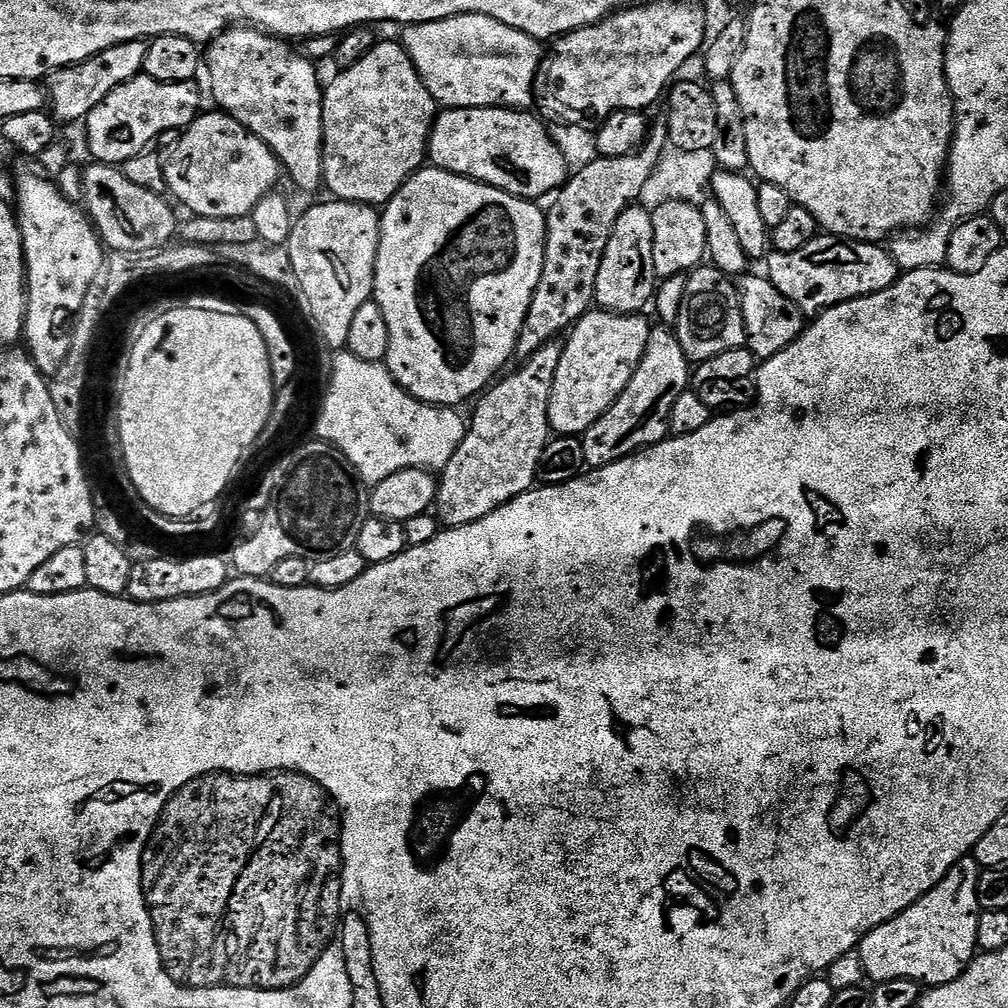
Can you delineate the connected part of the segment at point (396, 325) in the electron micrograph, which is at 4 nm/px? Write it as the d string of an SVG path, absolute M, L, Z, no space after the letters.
M425 166L415 172L394 194L394 198L383 205L380 218L380 241L376 255L376 277L372 283L374 299L386 317L386 327L390 330L390 350L386 367L392 377L410 393L427 404L460 406L463 400L483 393L505 371L504 363L513 359L516 343L524 325L534 290L542 278L544 265L544 239L548 237L548 222L543 207L539 203L512 196L489 184L467 176L455 176L453 172L435 166Z

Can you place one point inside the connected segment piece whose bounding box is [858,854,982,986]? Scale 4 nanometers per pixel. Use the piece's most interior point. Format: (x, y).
(934, 941)

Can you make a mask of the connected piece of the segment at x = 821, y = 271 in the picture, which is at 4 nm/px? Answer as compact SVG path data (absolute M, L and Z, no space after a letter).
M827 234L817 235L816 240L802 246L802 250L772 252L767 257L767 264L766 275L772 285L782 290L782 294L805 314L819 314L839 304L878 294L895 284L902 275L902 269L894 262L887 247Z

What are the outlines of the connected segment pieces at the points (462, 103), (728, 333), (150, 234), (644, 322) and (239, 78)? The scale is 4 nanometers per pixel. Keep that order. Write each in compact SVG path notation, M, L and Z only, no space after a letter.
M455 16L438 22L426 22L425 24L410 24L403 29L402 43L408 52L408 57L414 62L426 90L436 99L441 109L449 108L518 108L528 110L533 107L534 93L536 90L536 71L540 68L542 59L541 41L534 39L530 34L522 34L522 30L514 30L514 26L506 26L489 16Z
M701 266L688 276L686 294L682 298L680 313L674 331L689 361L709 360L726 350L738 350L748 343L746 326L742 318L739 287L733 277L711 266Z
M99 162L89 163L89 168L83 169L84 177L84 199L83 207L90 217L104 246L116 254L153 254L165 249L175 239L179 229L179 219L171 206L159 193L145 190L126 178L124 172L111 164Z
M593 310L572 325L562 344L562 362L558 362L558 374L554 374L554 386L550 390L548 403L548 426L556 436L580 436L587 428L594 426L594 422L598 422L610 406L614 406L646 354L646 342L650 342L653 329L646 317L644 314L623 316L617 312Z
M229 26L211 41L206 48L206 76L212 79L212 96L217 100L219 107L232 116L242 126L246 126L246 130L250 130L262 142L266 142L266 146L276 155L277 160L280 161L280 167L290 179L296 183L295 187L299 191L309 194L316 194L319 188L324 184L324 88L322 87L322 80L320 84L320 76L316 73L317 65L309 60L307 56L296 52L289 41L271 35L261 29L253 28L251 26Z

